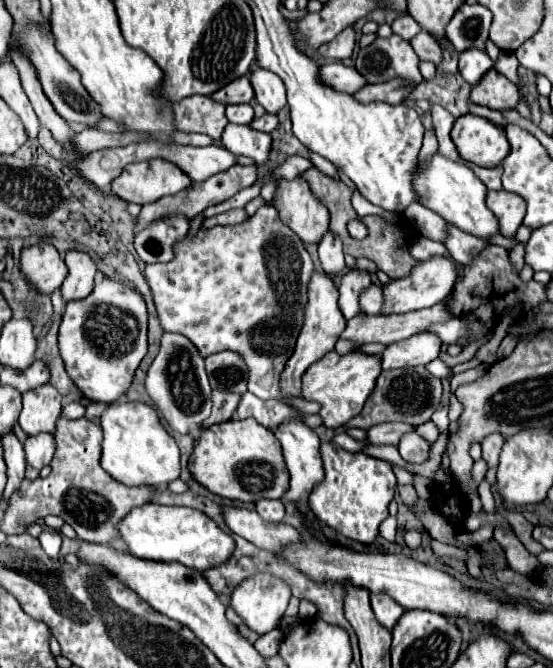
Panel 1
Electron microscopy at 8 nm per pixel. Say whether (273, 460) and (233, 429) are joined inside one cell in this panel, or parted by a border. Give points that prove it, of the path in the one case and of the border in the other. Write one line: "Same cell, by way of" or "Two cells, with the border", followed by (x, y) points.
Same cell, by way of (253, 446)

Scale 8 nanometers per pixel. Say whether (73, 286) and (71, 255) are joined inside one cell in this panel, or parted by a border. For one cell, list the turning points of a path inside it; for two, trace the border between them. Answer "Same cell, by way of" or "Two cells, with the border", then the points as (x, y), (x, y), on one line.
Same cell, by way of (76, 271)

